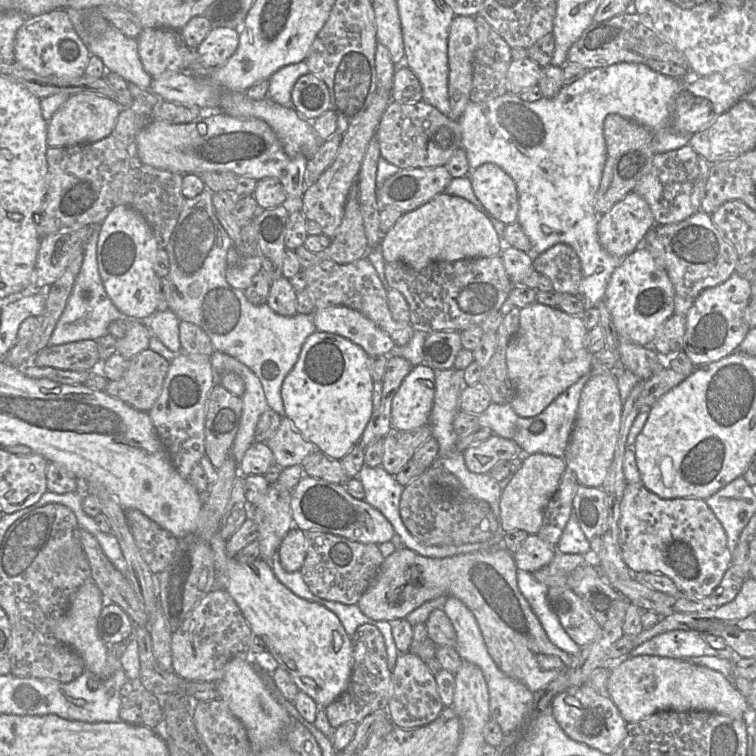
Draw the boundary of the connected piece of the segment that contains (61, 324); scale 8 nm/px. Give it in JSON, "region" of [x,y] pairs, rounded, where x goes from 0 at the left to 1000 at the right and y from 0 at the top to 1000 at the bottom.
{"region":[[[132,298],[123,300],[122,311],[111,331],[111,344],[101,369],[95,388],[71,438],[65,448],[63,458],[74,458],[106,450],[128,450],[143,440],[143,433],[152,423],[185,423],[175,421],[160,413],[144,394],[135,373],[128,327],[132,310]]]}

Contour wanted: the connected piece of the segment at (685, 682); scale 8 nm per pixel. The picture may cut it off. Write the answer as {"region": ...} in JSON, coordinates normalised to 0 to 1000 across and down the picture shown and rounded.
{"region":[[[847,866],[816,874],[806,890],[803,914],[828,956],[844,955],[873,940],[934,940],[984,951],[993,944],[987,923],[952,889],[905,872]]]}

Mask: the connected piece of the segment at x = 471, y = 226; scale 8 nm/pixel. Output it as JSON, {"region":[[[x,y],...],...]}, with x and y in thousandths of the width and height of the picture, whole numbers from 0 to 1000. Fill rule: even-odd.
{"region":[[[582,255],[542,280],[534,280],[503,319],[511,347],[528,345],[549,357],[577,347],[599,347],[620,341],[660,337],[667,324],[649,291],[618,263]]]}

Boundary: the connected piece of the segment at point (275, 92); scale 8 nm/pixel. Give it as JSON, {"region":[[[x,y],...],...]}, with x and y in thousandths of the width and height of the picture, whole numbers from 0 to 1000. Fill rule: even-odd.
{"region":[[[405,81],[370,90],[354,106],[356,118],[353,128],[373,140],[388,142],[385,128],[388,114],[396,102],[409,95]]]}

